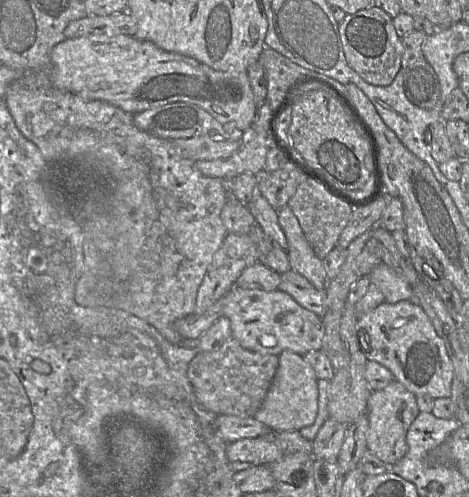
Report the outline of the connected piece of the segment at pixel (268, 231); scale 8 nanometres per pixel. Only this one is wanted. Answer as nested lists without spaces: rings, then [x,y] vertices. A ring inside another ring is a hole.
[[[258,191],[252,199],[249,209],[255,218],[256,224],[269,238],[286,251],[288,244],[285,234],[278,223],[277,210],[271,207]]]

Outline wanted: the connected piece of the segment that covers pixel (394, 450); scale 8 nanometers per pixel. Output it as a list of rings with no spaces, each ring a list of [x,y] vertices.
[[[394,380],[386,387],[372,391],[367,403],[369,429],[366,435],[367,449],[387,466],[391,466],[404,457],[407,450],[407,431],[419,413],[416,396],[399,381]]]

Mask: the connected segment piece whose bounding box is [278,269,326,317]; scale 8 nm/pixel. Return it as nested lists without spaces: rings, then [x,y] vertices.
[[[290,269],[281,274],[278,290],[289,294],[299,305],[322,317],[326,291],[316,289],[305,277]]]

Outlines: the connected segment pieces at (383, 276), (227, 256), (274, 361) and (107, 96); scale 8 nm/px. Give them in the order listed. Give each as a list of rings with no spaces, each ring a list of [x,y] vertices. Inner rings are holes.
[[[383,262],[371,271],[369,281],[379,288],[384,295],[384,300],[388,303],[396,303],[402,300],[415,302],[409,282]]]
[[[227,233],[213,255],[199,287],[194,314],[205,313],[234,286],[240,273],[257,262],[257,247],[249,234]]]
[[[230,337],[212,351],[200,351],[190,361],[187,376],[198,402],[216,416],[254,417],[278,368],[278,356],[243,348]]]
[[[104,34],[65,39],[51,51],[52,82],[60,90],[87,100],[101,100],[125,112],[136,114],[174,102],[192,104],[204,109],[219,122],[241,131],[251,127],[257,105],[247,71],[218,71],[179,53],[160,49],[154,43],[135,36]]]

